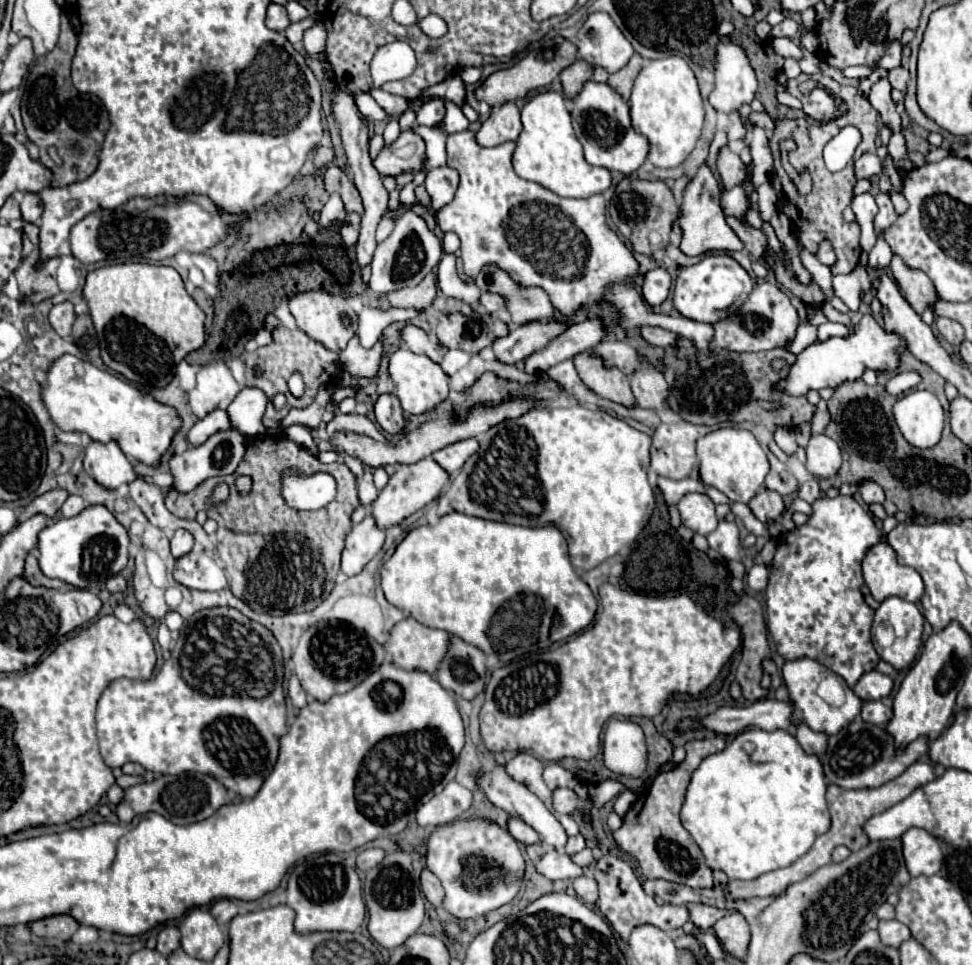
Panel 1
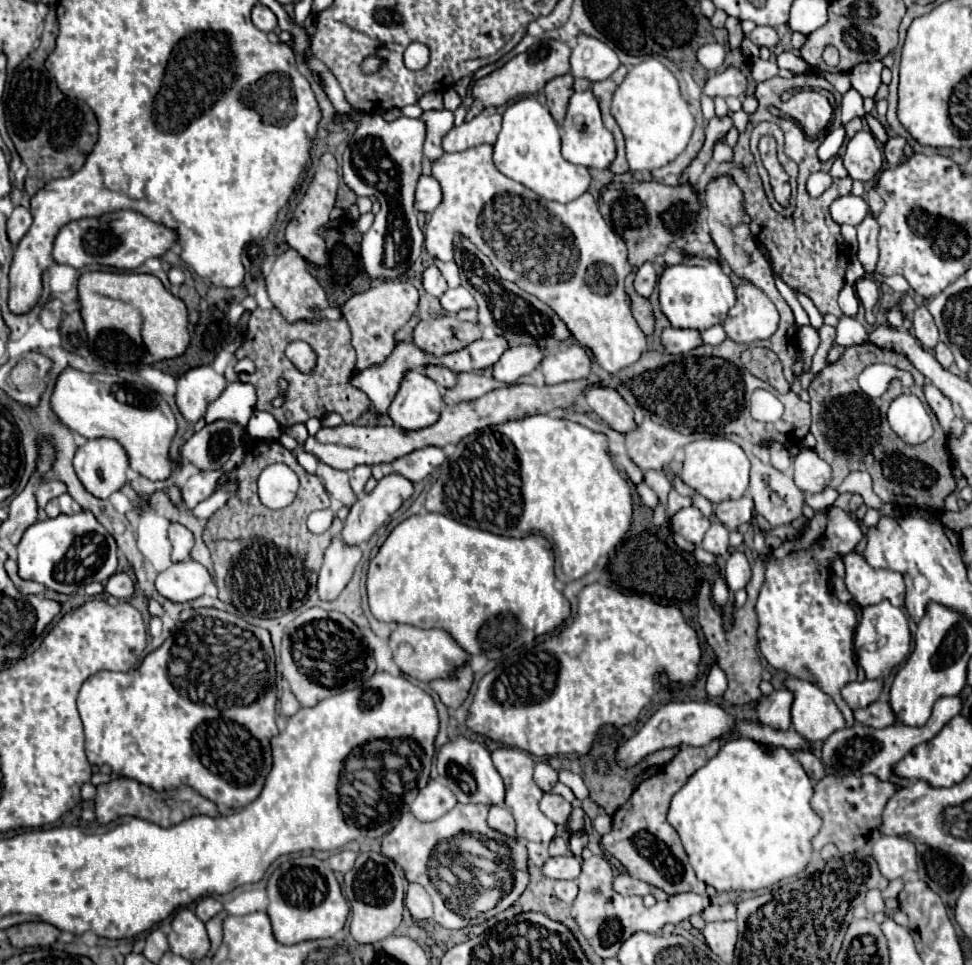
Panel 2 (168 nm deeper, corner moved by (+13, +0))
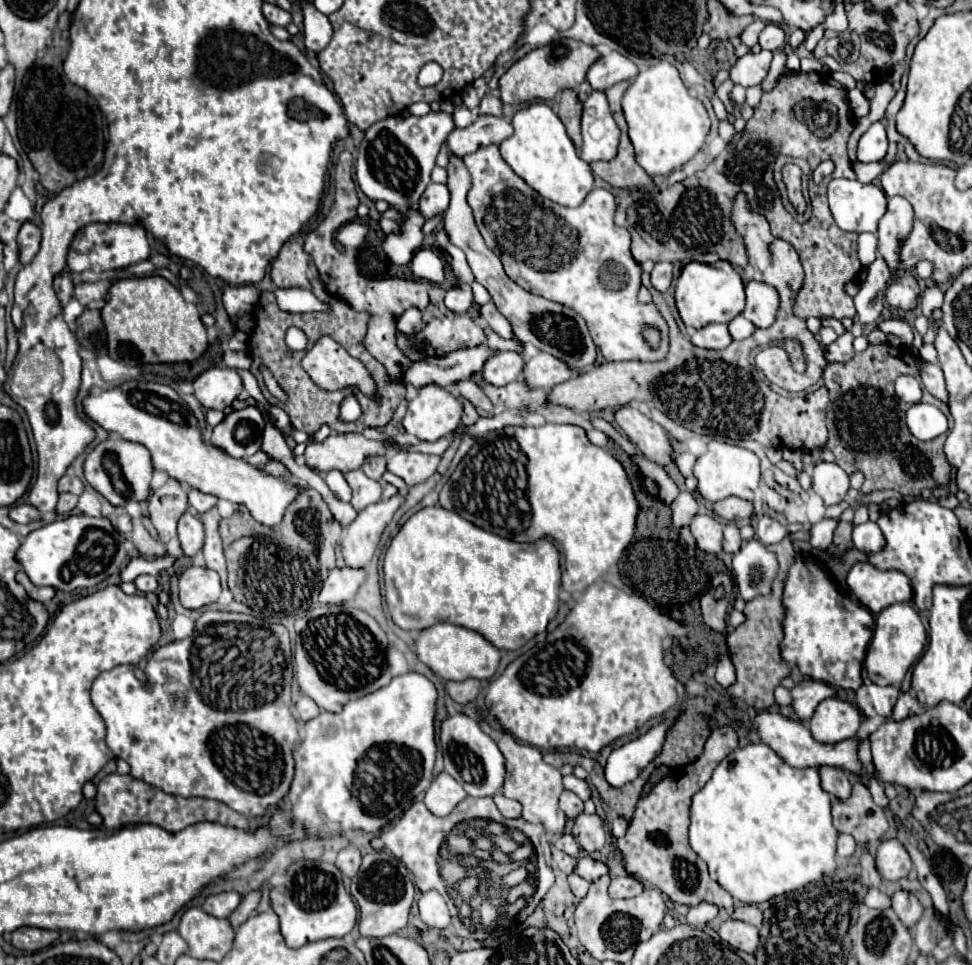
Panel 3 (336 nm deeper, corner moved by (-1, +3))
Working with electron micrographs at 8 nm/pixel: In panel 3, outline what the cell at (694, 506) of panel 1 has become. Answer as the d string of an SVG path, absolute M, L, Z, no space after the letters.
M695 515L691 521L691 535L697 541L697 547L705 553L721 553L723 541L723 523L719 523L713 515Z

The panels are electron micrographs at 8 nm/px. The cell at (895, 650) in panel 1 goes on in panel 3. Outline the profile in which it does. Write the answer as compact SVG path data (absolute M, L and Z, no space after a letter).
M895 603L883 609L875 617L875 633L867 649L867 657L863 661L863 667L867 671L867 677L875 685L893 685L899 687L907 669L921 657L927 643L925 627L915 613L915 609L909 603Z

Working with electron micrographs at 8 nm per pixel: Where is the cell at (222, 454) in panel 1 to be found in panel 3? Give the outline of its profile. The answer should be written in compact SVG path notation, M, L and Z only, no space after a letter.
M257 407L231 411L211 435L211 443L225 449L231 457L247 459L259 451L263 443L265 419Z

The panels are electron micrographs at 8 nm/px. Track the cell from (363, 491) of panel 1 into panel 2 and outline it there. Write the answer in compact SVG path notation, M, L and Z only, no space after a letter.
M357 466L349 474L351 474L351 488L353 488L353 492L361 494L363 488L365 488L367 478L371 476L371 468L369 466Z

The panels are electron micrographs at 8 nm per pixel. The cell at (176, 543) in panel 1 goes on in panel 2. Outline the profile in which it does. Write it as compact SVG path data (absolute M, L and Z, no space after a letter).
M171 524L169 526L169 540L173 544L171 560L173 562L187 560L191 548L193 548L193 534L185 526L181 526L181 524Z

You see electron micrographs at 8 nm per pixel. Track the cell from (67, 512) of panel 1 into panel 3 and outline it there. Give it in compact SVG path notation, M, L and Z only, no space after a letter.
M59 493L57 513L71 513L75 507L77 507L77 495L71 495L71 493Z

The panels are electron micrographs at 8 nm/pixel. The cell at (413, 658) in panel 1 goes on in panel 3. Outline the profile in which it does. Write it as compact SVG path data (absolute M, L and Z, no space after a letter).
M437 623L429 629L423 629L419 641L415 643L415 651L419 659L441 679L445 681L463 681L463 679L491 679L497 671L501 651L491 645L483 635L469 631L451 623Z

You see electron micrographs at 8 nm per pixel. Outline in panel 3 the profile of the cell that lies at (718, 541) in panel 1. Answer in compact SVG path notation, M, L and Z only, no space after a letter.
M727 523L725 525L725 539L723 539L723 549L727 553L737 553L741 547L743 539L739 535L739 527L735 523Z

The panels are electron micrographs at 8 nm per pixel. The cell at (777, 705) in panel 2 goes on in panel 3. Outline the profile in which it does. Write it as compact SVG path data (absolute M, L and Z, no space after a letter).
M803 679L799 685L791 689L791 695L793 695L793 709L799 715L799 719L809 721L823 699L837 697L837 689L823 681Z

